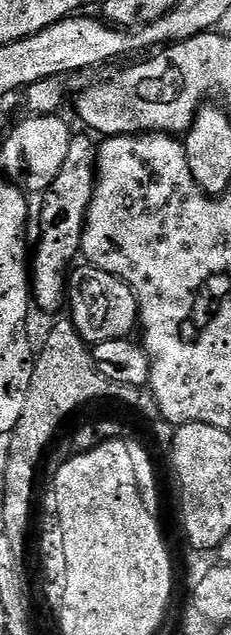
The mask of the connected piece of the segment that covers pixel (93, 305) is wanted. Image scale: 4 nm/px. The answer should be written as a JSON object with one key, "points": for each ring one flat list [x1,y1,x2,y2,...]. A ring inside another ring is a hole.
{"points":[[85,267,69,282,67,313,77,333,90,346,108,341,124,341,139,325,139,306,133,288,126,281,96,267]]}

